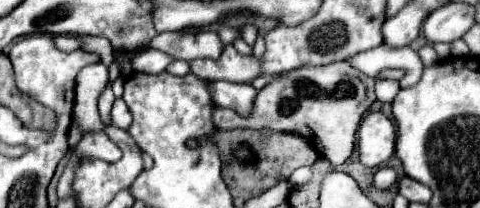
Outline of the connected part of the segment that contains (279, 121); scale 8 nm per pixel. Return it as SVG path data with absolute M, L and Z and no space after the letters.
M333 63L333 65L325 65L325 67L301 67L301 69L289 71L285 77L271 79L271 83L267 83L259 91L259 95L255 99L253 113L249 117L241 117L233 109L221 109L219 107L219 109L215 109L213 121L215 121L219 131L231 131L231 129L269 129L269 131L297 133L297 135L305 137L307 141L317 139L319 155L329 159L333 165L341 165L343 161L347 161L351 157L351 153L355 149L355 133L359 129L363 113L375 101L375 93L373 93L371 81L375 83L375 79L369 79L369 101L367 101L365 83L361 81L361 73L357 69L353 69L351 65L347 65L347 63Z

